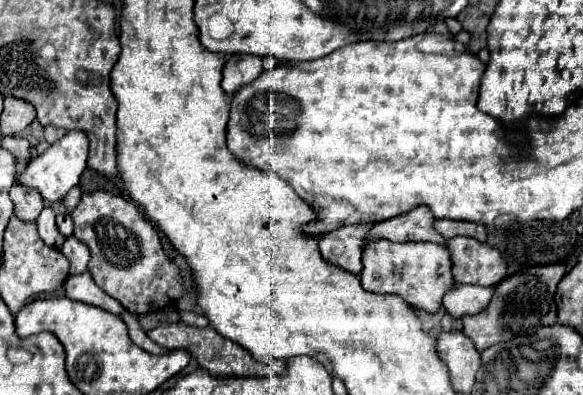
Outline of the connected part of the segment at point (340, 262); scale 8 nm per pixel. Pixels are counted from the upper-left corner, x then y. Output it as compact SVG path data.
M373 224L363 226L341 226L329 234L325 234L319 240L319 250L323 260L333 262L337 268L343 268L345 272L361 272L363 264L359 262L361 242L367 228Z

